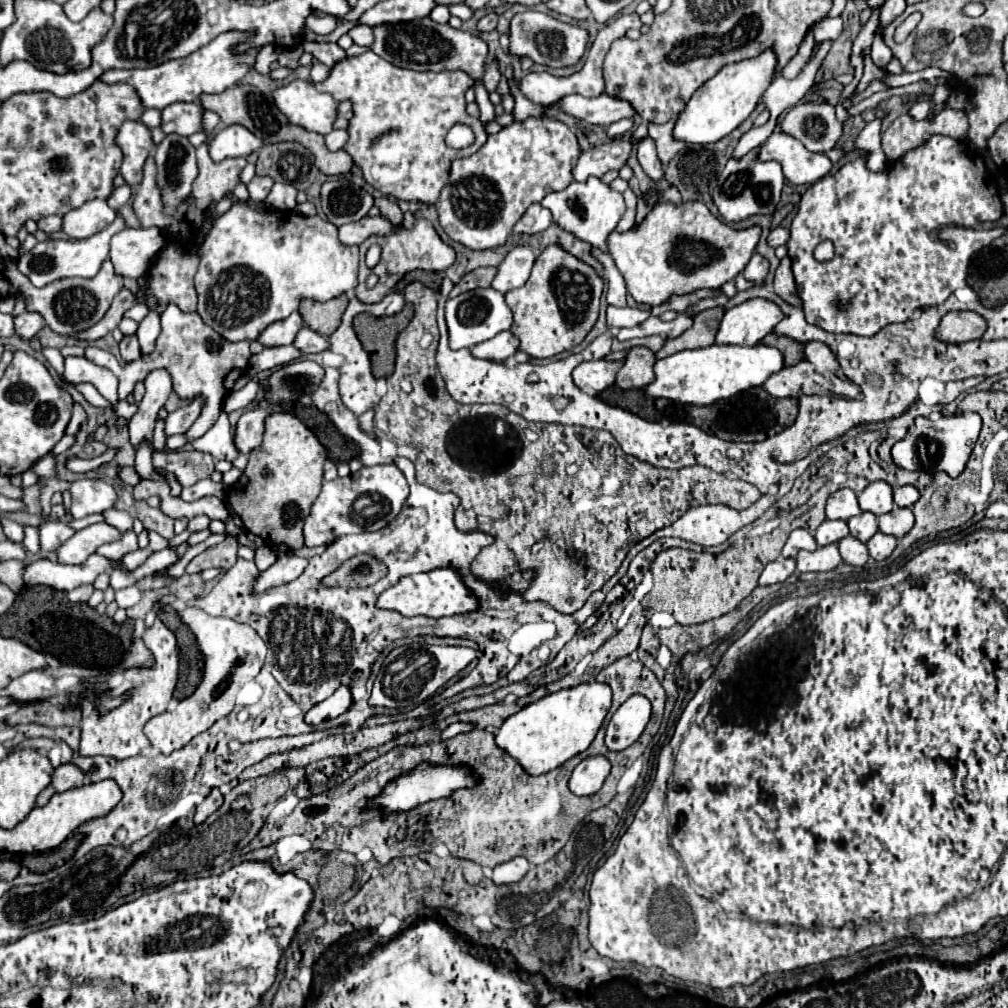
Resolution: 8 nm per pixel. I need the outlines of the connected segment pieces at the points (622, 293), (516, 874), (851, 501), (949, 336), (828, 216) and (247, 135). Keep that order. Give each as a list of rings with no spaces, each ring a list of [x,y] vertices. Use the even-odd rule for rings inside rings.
[[[592,248],[592,254],[604,264],[606,282],[610,282],[610,284],[606,284],[608,286],[608,292],[606,292],[608,304],[612,304],[612,306],[626,306],[626,284],[622,280],[622,274],[618,272],[614,260],[610,260],[610,256],[600,252],[598,248]]]
[[[518,856],[518,858],[512,858],[506,864],[496,866],[494,872],[492,872],[492,880],[494,880],[494,884],[514,884],[514,882],[518,882],[526,876],[528,868],[530,868],[528,860]]]
[[[842,488],[834,494],[830,494],[830,498],[826,502],[826,518],[828,520],[850,520],[860,514],[862,514],[862,510],[858,508],[856,494],[850,488]]]
[[[972,310],[948,312],[942,318],[942,324],[938,326],[938,338],[952,342],[952,344],[980,340],[982,334],[986,332],[986,328],[988,328],[986,320]]]
[[[932,136],[922,146],[910,150],[896,166],[890,166],[888,172],[870,172],[864,160],[858,158],[804,192],[786,248],[808,324],[836,334],[872,336],[892,322],[908,320],[920,306],[942,304],[956,288],[966,286],[970,260],[956,260],[952,254],[960,254],[962,250],[948,248],[936,232],[942,226],[974,228],[984,222],[998,222],[1004,214],[994,178],[988,176],[982,158],[976,162],[968,152],[960,140]],[[824,240],[834,242],[834,258],[820,264],[812,252]]]
[[[224,126],[210,142],[210,156],[214,162],[226,160],[226,158],[238,158],[248,156],[262,148],[262,140],[258,140],[250,130],[242,126]]]

